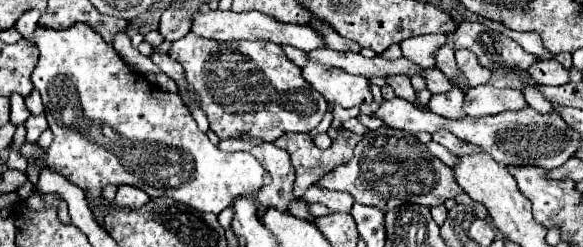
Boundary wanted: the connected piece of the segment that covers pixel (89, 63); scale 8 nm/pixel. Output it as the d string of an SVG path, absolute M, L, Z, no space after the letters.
M74 23L68 29L36 27L34 41L40 49L40 59L32 73L32 83L42 95L44 115L54 133L46 163L70 183L84 187L90 197L100 197L106 185L130 185L132 179L140 179L140 187L144 187L148 195L168 195L202 213L218 215L232 199L258 191L264 185L264 167L254 155L246 151L224 153L212 145L206 133L198 129L178 93L166 93L152 85L142 73L130 69L114 47L88 25Z

